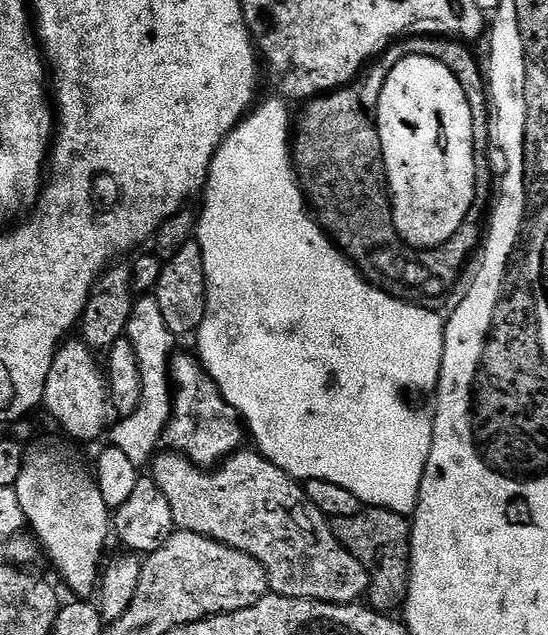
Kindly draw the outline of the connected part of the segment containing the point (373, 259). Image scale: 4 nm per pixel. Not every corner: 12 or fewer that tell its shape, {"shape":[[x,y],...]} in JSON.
{"shape":[[364,74],[293,131],[320,228],[376,289],[408,303],[452,281],[400,239]]}

